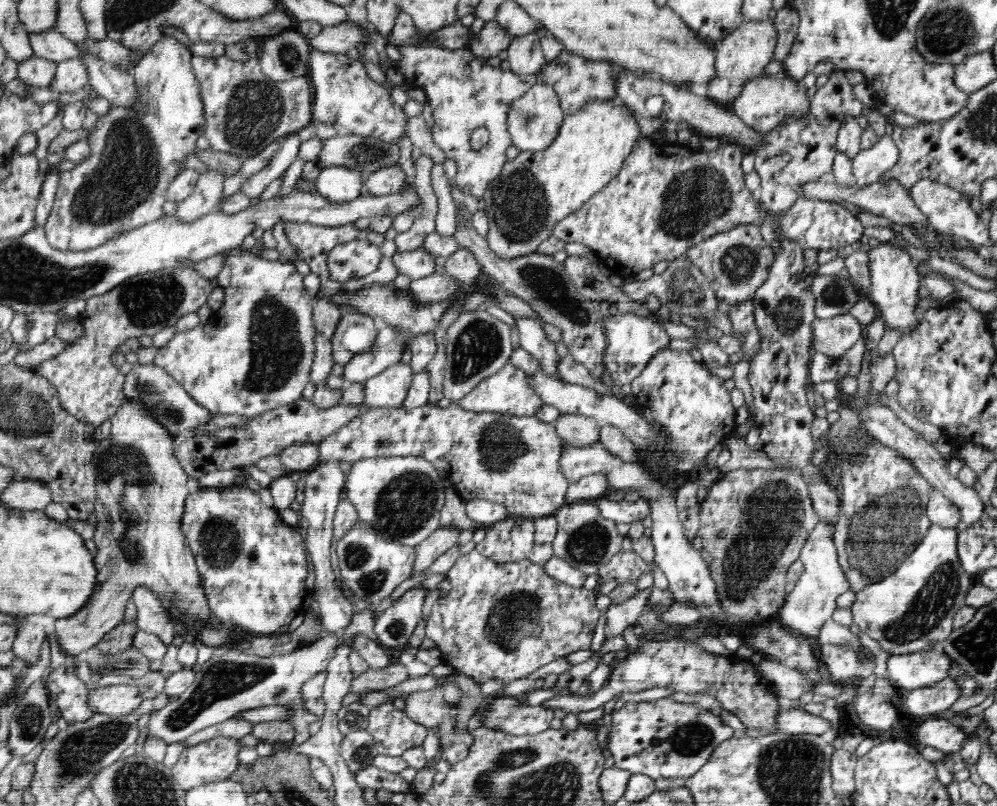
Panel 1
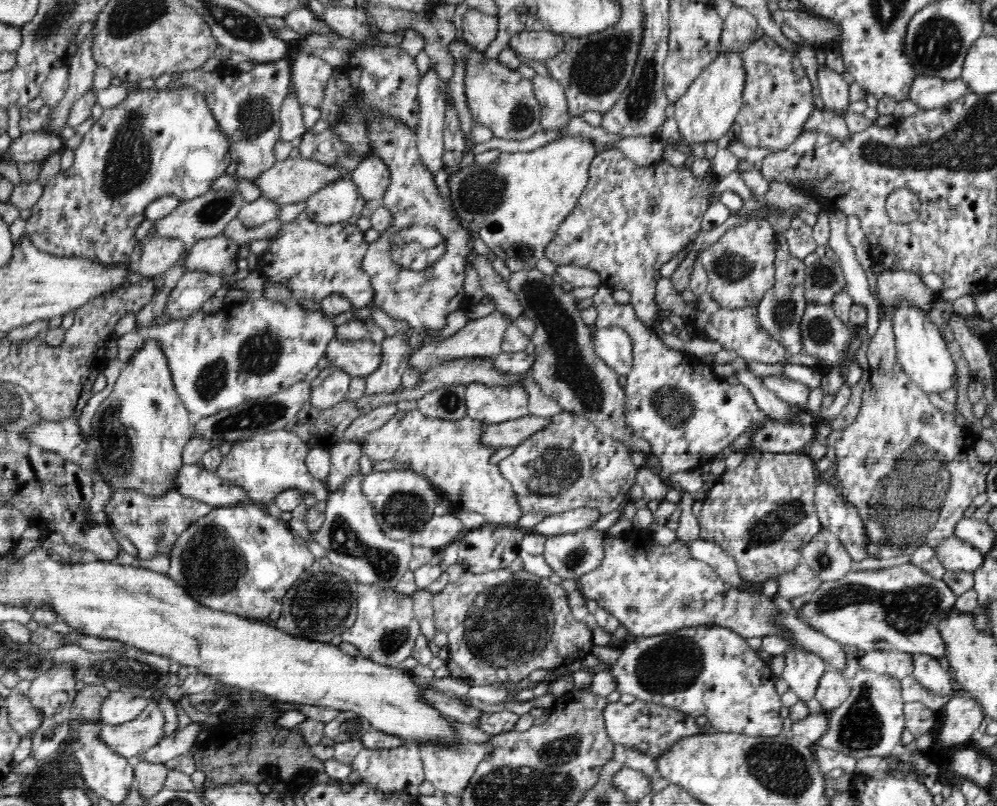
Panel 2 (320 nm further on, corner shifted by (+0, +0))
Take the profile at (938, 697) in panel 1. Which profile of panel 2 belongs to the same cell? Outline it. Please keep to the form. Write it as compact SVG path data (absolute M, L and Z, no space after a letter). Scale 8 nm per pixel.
M914 653L911 655L913 676L918 680L918 683L936 696L951 696L953 689L951 674L942 660L929 654Z

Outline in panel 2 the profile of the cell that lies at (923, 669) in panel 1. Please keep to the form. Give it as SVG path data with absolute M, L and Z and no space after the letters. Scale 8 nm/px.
M871 650L859 657L859 666L864 671L872 671L878 675L888 675L902 681L913 675L912 655L899 650Z

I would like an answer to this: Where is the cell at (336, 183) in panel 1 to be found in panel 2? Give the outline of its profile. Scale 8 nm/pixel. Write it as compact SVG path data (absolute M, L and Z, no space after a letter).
M351 177L340 178L324 187L306 202L305 212L311 220L332 225L362 213L366 201Z

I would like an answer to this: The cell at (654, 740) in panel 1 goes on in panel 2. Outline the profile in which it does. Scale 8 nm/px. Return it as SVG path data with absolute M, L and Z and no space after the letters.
M636 699L631 704L609 702L603 712L605 727L609 739L614 744L632 747L640 752L657 758L667 751L679 738L700 734L696 719L675 708L649 703Z

